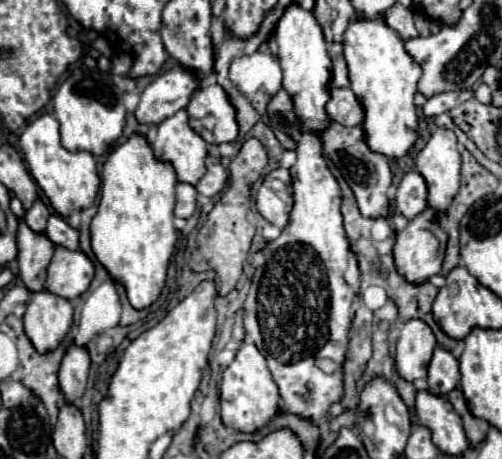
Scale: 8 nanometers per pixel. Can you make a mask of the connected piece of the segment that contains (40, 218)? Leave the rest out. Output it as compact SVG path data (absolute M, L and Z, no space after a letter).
M37 199L37 203L27 211L25 223L27 223L35 233L43 233L43 231L45 231L47 217L49 217L49 211L47 211L45 203L43 203L41 199Z

